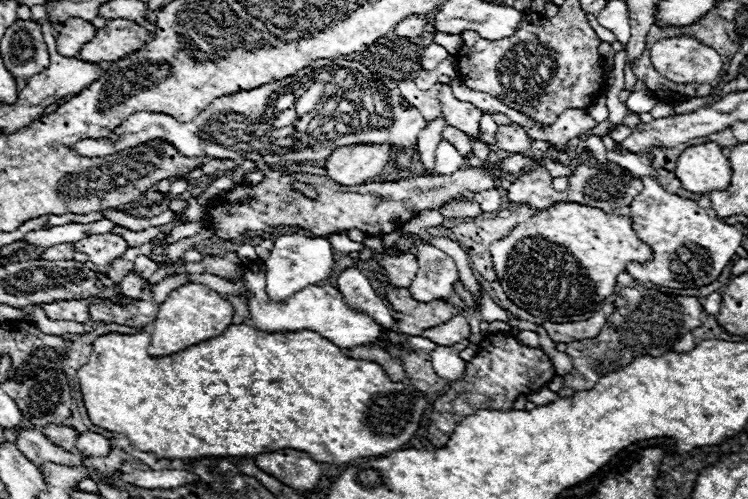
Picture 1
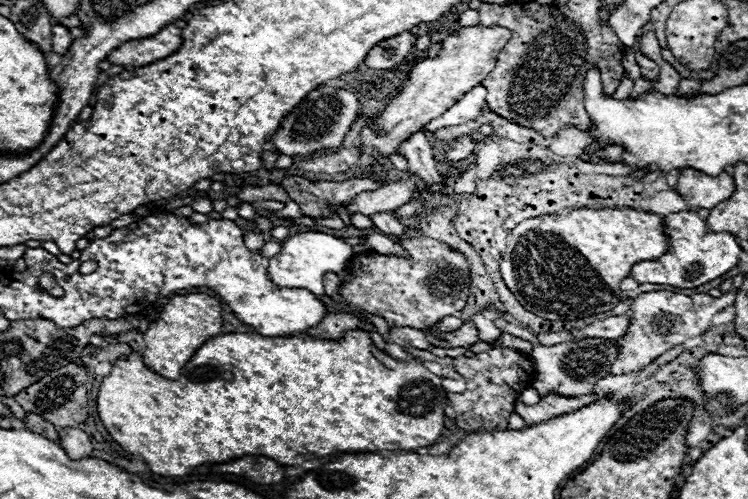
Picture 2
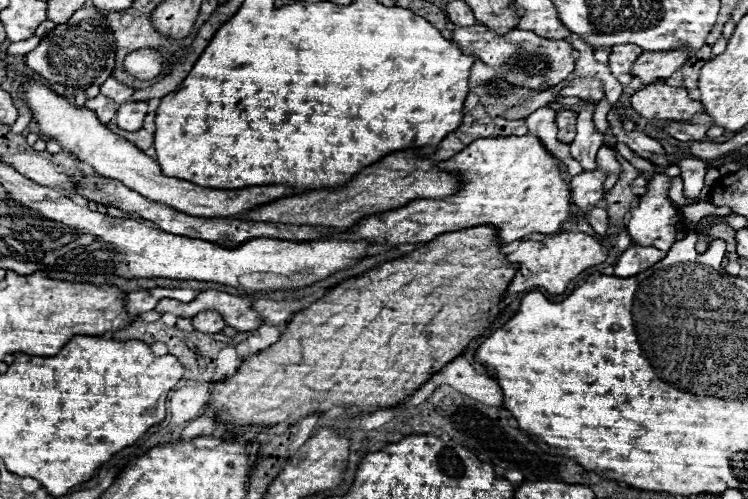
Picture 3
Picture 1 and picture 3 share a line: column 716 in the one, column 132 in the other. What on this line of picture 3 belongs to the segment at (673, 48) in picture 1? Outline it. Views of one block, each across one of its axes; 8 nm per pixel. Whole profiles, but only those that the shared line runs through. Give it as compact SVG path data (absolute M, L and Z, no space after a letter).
M150 48L132 52L124 60L124 68L136 80L152 80L162 72L162 52Z

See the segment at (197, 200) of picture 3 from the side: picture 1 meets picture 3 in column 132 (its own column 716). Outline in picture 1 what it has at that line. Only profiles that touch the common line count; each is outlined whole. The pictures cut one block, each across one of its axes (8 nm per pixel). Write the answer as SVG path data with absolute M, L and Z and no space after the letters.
M714 142L684 150L676 164L676 176L682 188L694 194L710 194L730 186L730 160Z

